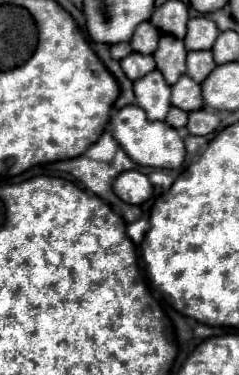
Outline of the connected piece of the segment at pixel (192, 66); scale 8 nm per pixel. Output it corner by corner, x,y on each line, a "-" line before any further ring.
189,52
187,54
187,76
193,78
195,82
203,82
215,66
217,64
211,52

